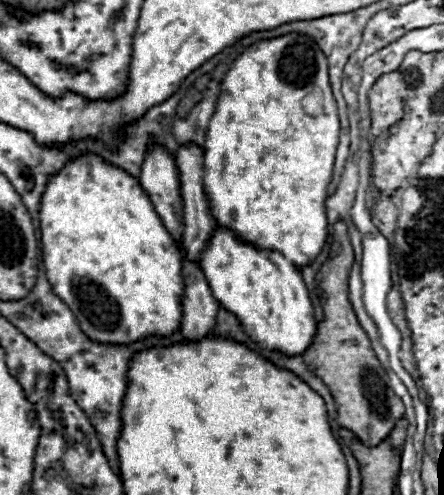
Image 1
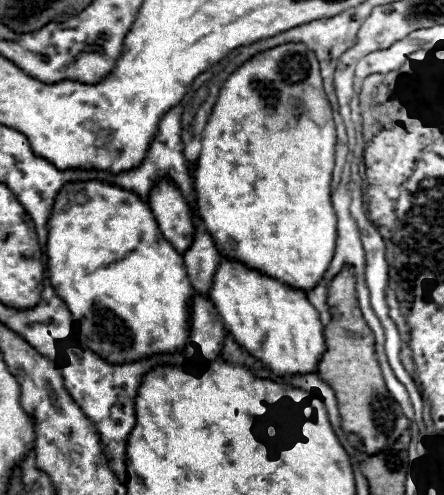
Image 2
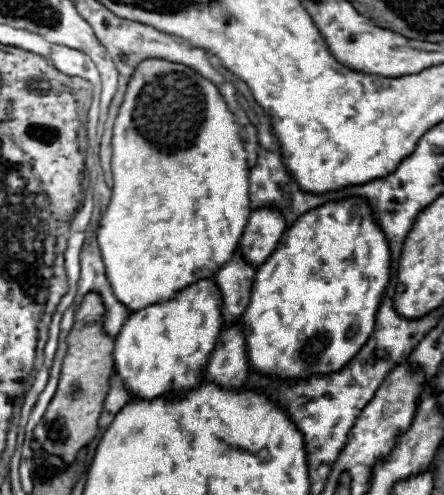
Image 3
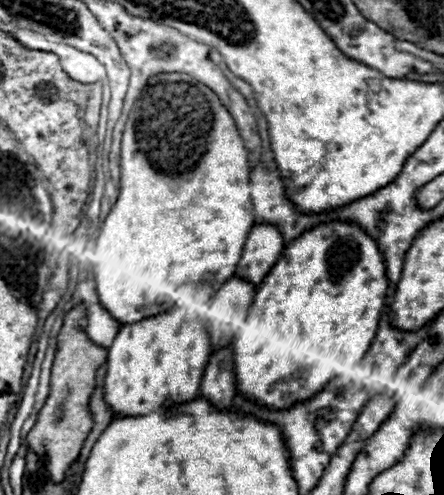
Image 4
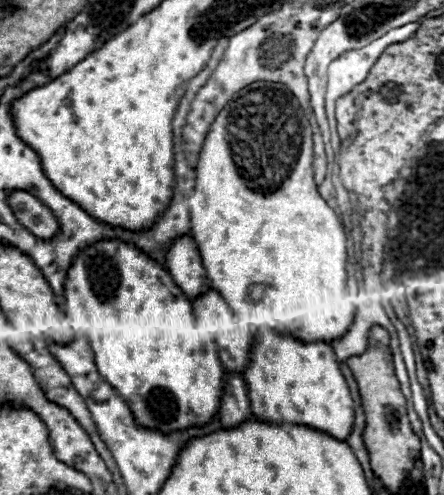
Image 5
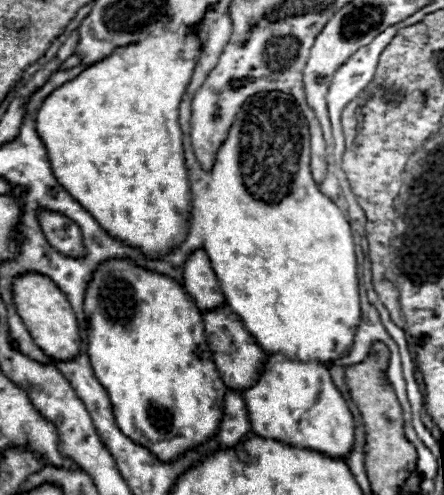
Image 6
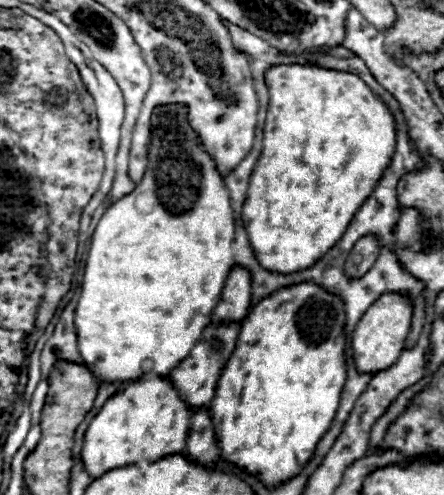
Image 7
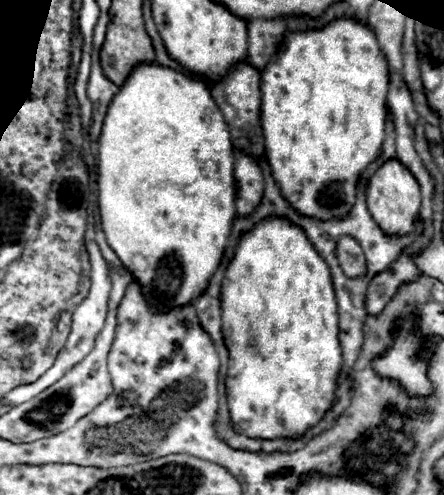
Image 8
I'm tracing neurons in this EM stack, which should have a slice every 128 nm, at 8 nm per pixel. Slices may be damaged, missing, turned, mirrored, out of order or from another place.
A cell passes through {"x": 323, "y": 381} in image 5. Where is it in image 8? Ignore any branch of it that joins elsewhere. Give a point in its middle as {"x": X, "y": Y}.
{"x": 202, "y": 36}

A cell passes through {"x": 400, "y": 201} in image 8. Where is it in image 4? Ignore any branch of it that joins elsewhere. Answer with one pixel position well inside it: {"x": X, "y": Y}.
{"x": 438, "y": 264}

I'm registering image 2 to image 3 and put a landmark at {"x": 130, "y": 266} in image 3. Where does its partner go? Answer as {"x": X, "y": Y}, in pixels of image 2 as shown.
{"x": 313, "y": 266}

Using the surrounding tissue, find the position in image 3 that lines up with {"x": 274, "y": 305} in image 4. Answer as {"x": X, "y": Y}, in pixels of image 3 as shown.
{"x": 269, "y": 302}

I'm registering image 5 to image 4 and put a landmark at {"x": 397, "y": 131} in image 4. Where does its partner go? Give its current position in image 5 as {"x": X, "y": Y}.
{"x": 43, "y": 130}

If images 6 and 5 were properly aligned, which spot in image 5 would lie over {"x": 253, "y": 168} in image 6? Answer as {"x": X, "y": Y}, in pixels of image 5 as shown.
{"x": 246, "y": 169}

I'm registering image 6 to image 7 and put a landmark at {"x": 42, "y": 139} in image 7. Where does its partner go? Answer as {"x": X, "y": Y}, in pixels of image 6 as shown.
{"x": 401, "y": 139}

